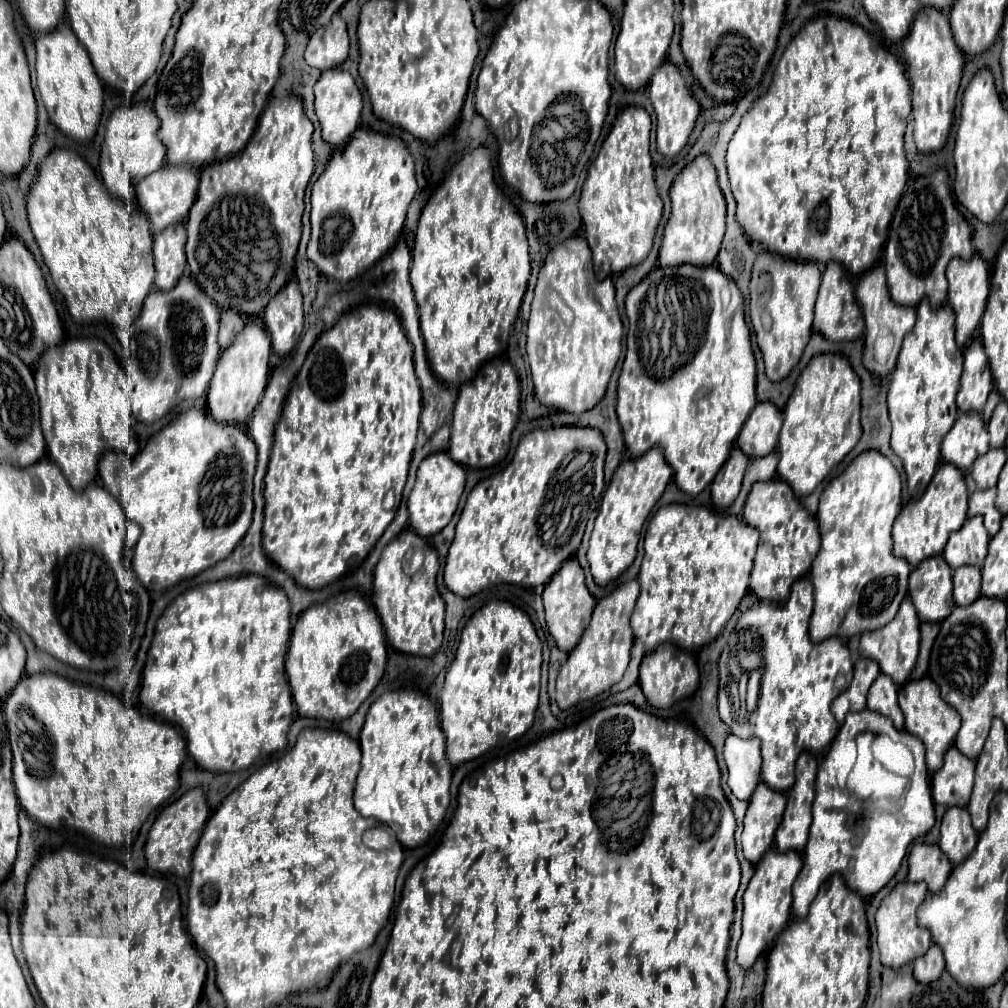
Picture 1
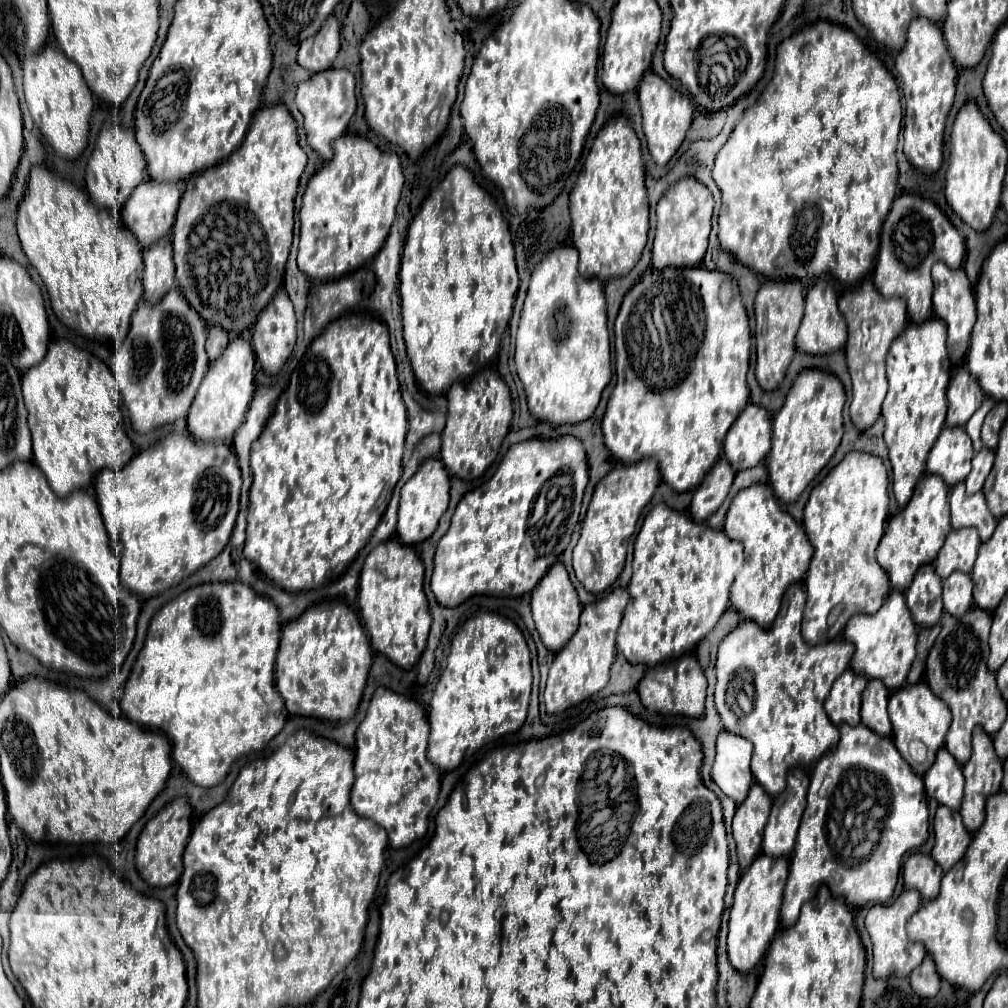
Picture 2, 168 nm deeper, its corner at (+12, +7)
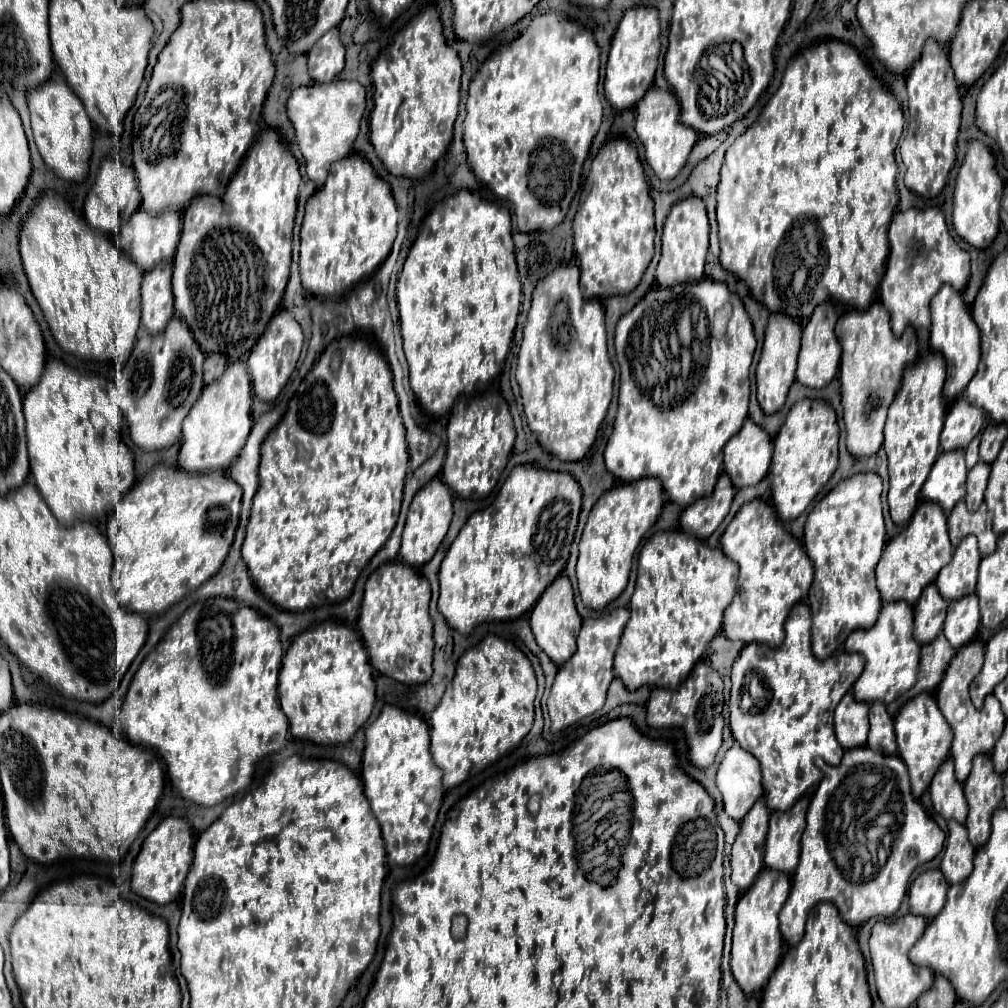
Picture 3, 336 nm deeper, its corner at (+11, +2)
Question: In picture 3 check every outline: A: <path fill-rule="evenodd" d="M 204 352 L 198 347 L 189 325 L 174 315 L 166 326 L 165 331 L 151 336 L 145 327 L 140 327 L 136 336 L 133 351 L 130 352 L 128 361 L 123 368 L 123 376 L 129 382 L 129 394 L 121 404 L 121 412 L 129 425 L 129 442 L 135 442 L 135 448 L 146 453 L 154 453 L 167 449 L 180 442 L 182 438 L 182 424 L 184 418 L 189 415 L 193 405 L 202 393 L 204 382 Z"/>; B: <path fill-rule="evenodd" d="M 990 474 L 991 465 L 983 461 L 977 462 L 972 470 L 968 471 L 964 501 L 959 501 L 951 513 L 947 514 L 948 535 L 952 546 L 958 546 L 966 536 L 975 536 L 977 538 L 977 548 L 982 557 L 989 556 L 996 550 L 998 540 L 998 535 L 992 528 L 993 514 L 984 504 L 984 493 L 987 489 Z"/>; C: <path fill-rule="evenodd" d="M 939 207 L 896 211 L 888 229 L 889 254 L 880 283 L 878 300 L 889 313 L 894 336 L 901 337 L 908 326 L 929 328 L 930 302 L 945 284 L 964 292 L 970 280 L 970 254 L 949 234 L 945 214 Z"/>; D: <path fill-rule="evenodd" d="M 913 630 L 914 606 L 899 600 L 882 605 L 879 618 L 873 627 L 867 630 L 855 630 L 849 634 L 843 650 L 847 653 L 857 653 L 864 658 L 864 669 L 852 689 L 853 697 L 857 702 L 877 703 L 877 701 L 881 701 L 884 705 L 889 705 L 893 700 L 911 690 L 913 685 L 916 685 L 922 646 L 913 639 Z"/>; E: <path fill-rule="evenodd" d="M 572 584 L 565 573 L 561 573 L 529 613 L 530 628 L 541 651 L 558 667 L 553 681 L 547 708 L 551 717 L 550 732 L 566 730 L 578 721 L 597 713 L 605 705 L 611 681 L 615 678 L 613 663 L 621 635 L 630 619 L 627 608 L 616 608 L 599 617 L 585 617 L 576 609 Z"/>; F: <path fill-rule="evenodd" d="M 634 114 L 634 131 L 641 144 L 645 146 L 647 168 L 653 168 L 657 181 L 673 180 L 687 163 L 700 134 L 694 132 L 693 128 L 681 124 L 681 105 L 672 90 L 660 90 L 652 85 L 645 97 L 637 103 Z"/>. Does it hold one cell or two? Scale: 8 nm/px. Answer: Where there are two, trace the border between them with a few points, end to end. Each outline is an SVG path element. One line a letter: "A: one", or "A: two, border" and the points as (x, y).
A: one
B: two, border (964, 501), (965, 506), (970, 511), (975, 511), (983, 503)
C: one
D: one
E: two, border (582, 619), (575, 641), (576, 650), (561, 665), (557, 666)
F: one

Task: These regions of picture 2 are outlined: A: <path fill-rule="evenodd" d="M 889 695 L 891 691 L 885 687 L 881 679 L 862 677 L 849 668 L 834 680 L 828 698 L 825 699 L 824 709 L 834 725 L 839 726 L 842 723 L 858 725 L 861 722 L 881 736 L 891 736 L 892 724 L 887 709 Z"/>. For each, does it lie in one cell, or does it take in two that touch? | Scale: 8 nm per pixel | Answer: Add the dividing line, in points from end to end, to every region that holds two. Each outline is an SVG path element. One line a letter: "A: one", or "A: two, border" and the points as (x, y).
A: two, border (869, 679), (860, 695), (859, 717), (861, 721)

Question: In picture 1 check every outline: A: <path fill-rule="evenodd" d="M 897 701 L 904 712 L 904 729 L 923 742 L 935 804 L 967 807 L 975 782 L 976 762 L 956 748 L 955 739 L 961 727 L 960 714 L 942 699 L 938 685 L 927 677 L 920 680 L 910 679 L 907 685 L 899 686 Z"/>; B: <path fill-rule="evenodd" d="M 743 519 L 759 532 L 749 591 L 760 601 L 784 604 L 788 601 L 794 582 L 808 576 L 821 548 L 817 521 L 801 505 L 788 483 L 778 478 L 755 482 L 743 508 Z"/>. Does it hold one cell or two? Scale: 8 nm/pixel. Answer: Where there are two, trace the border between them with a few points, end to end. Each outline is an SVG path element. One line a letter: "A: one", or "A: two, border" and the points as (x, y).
A: two, border (954, 745), (946, 751), (943, 756), (943, 763), (932, 776)
B: one

